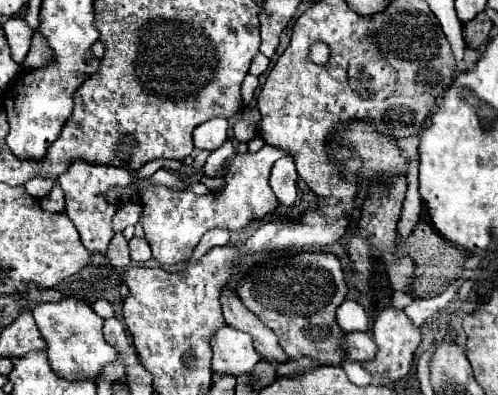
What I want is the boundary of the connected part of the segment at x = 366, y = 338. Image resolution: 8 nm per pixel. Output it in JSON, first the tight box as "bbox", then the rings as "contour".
{"bbox":[346,332,378,362],"contour":[[[350,332],[346,334],[346,354],[356,362],[370,362],[374,360],[378,346],[370,334],[364,332]]]}

